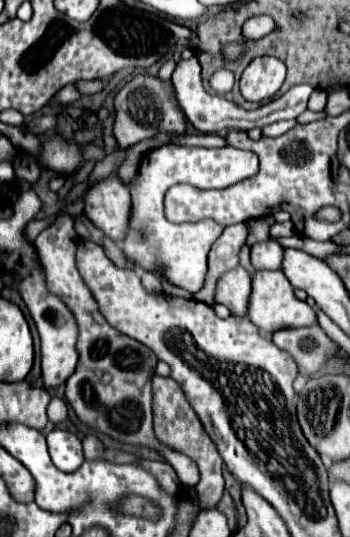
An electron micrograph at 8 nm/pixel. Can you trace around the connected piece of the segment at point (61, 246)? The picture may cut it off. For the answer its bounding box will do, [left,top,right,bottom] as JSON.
[35,214,199,486]

